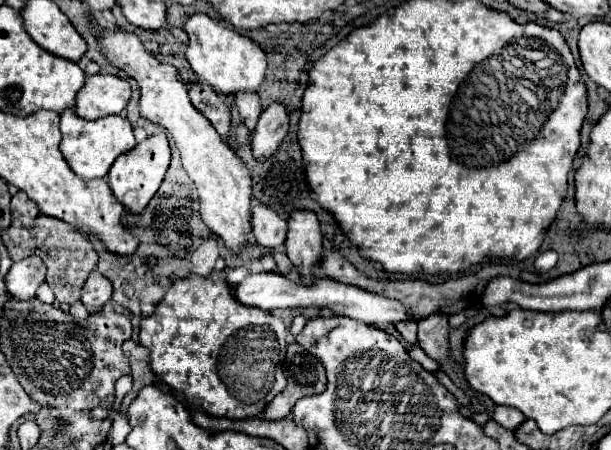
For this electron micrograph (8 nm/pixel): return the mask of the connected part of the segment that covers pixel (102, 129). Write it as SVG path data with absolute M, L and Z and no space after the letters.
M71 109L61 113L61 153L73 173L77 173L81 179L95 179L95 177L105 177L113 161L123 155L125 151L135 147L135 137L133 137L133 127L127 119L119 115L109 115L101 117L97 121L85 121L77 117Z

